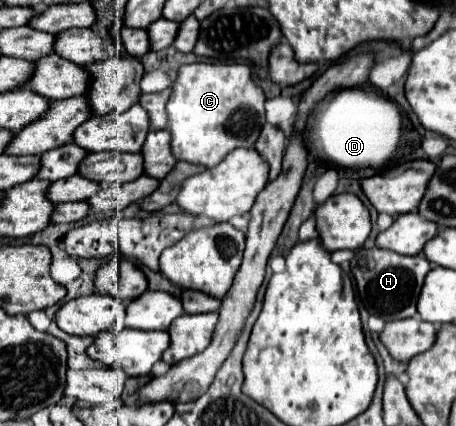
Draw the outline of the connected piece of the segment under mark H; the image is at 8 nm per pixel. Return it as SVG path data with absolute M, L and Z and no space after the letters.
M360 248L354 252L354 258L350 262L350 270L358 284L358 294L362 304L376 316L384 318L386 322L412 318L416 314L416 302L418 294L422 290L424 278L430 272L432 264L422 256L400 256L392 250L382 248Z

